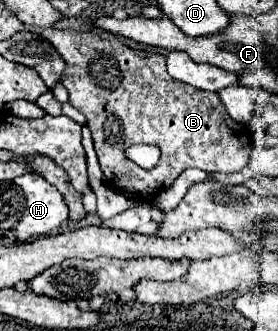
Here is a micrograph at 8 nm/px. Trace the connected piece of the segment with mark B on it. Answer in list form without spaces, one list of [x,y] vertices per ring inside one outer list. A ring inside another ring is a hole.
[[[29,27],[29,31],[39,33],[47,41],[55,45],[55,49],[63,55],[67,69],[63,75],[63,85],[69,91],[69,103],[87,117],[87,125],[93,133],[95,151],[99,157],[101,171],[115,191],[139,195],[145,199],[155,199],[167,187],[175,183],[181,171],[189,167],[197,167],[203,171],[223,171],[233,173],[241,171],[249,165],[249,157],[253,151],[253,137],[241,131],[235,121],[227,115],[223,101],[217,93],[199,91],[187,83],[179,83],[167,75],[165,57],[161,53],[149,53],[141,49],[131,49],[127,45],[115,43],[109,37],[101,37],[93,31],[73,31],[73,29],[55,29],[55,27]],[[135,143],[157,145],[161,149],[161,159],[153,169],[143,169],[131,159],[127,159],[127,147]]]

